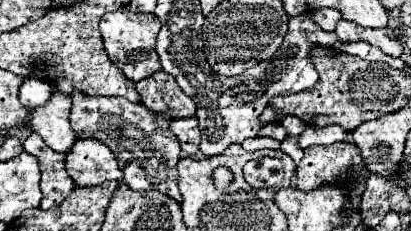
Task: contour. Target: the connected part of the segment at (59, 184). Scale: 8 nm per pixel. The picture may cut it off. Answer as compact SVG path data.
M33 134L23 142L23 150L27 154L33 154L39 162L41 192L43 192L41 208L49 210L49 208L61 204L75 188L73 180L67 176L67 170L65 170L67 154L57 154L57 152L45 148L45 142Z

